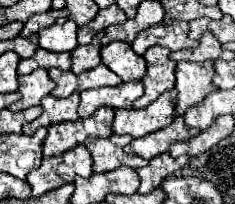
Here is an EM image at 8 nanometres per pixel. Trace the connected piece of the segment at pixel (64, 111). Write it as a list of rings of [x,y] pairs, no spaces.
[[[74,92],[68,98],[54,98],[54,96],[46,96],[42,100],[42,108],[44,112],[30,124],[24,124],[24,134],[34,134],[40,126],[52,126],[52,124],[60,124],[60,122],[76,122],[80,120],[78,116],[78,104],[80,104],[80,94]]]

